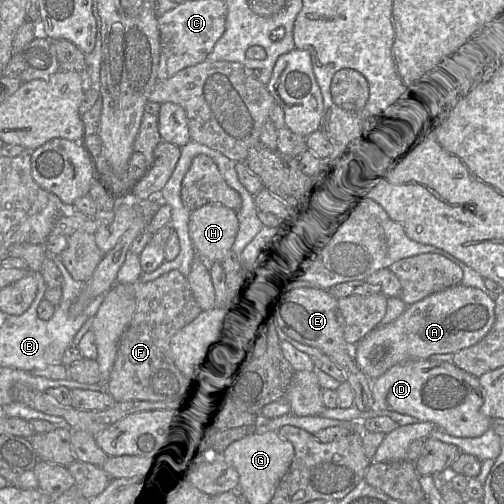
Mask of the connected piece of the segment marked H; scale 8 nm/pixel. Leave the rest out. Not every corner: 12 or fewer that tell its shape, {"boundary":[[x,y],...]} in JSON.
{"boundary":[[221,204],[191,212],[195,255],[210,272],[232,251],[237,213]]}

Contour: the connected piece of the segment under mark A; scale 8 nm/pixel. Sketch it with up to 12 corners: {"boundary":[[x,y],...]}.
{"boundary":[[459,283],[356,343],[375,380],[488,334],[495,300]]}

